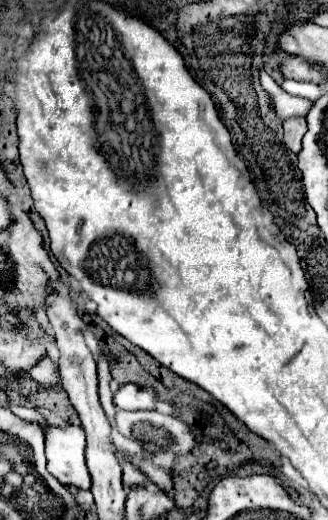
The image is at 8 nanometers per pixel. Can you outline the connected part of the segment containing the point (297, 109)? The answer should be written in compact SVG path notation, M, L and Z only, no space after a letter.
M261 70L261 84L273 98L275 110L283 120L287 120L291 116L305 116L309 112L311 102L307 98L299 98L299 96L291 96L287 92L283 92L265 70Z

